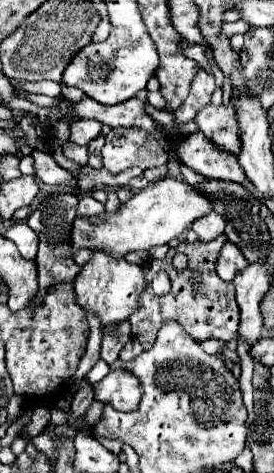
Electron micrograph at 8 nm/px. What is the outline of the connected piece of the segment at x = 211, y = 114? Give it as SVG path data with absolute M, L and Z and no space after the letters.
M232 102L228 106L218 106L218 108L214 108L212 104L204 106L196 114L194 122L222 150L228 150L232 154L240 152L238 122L236 122L236 114L234 114Z

